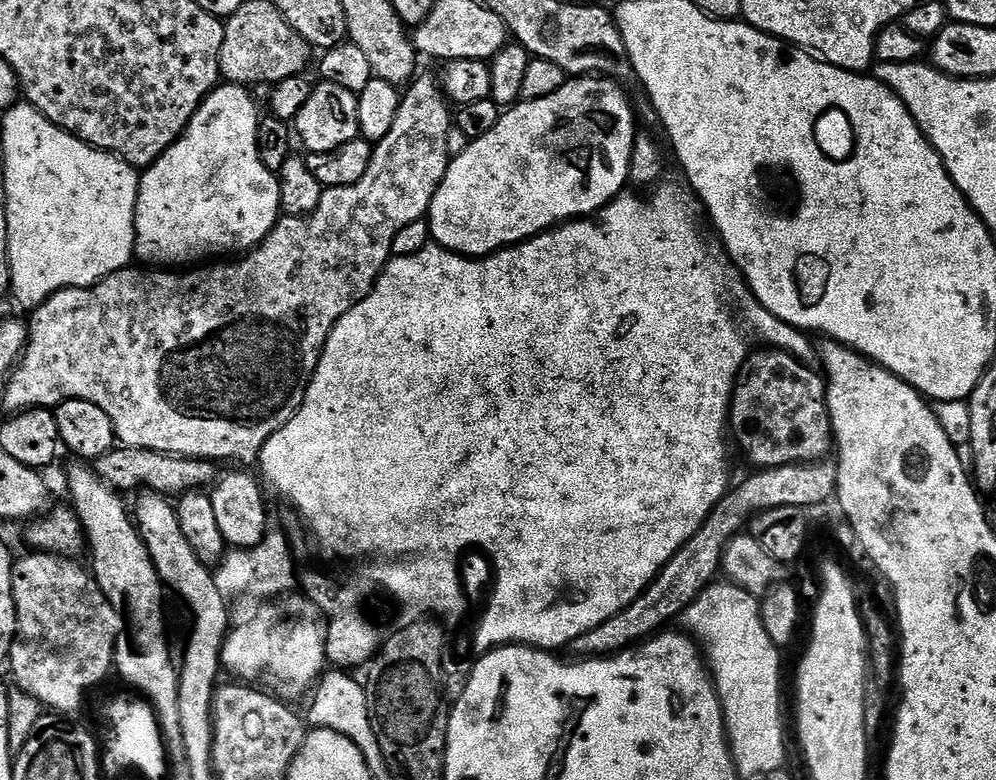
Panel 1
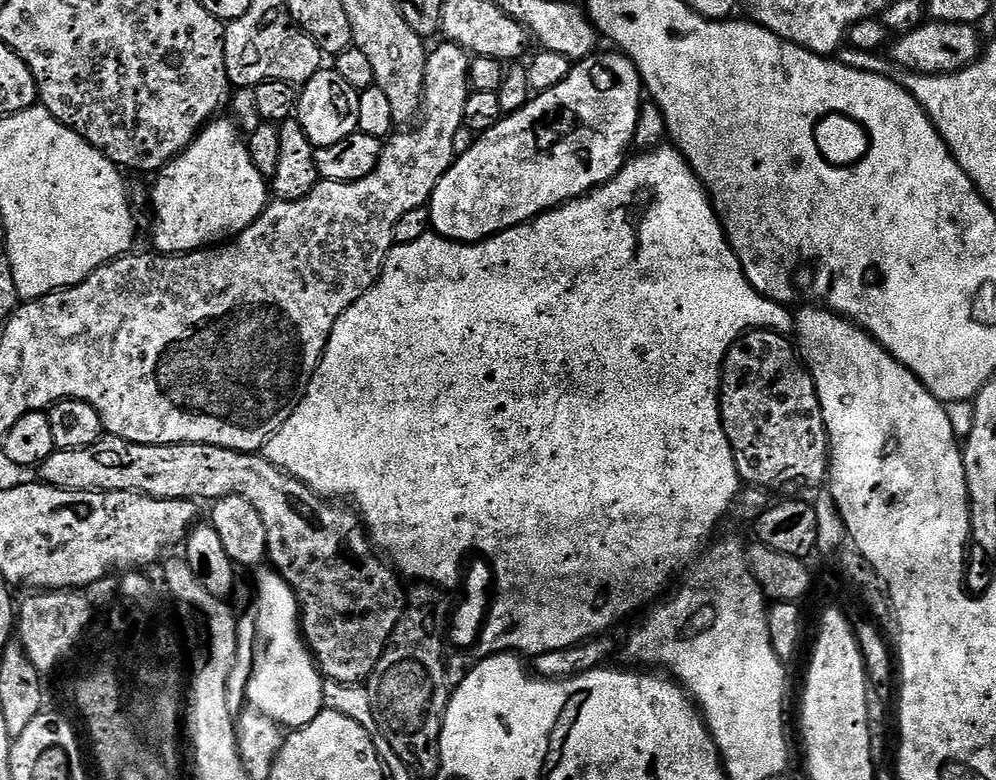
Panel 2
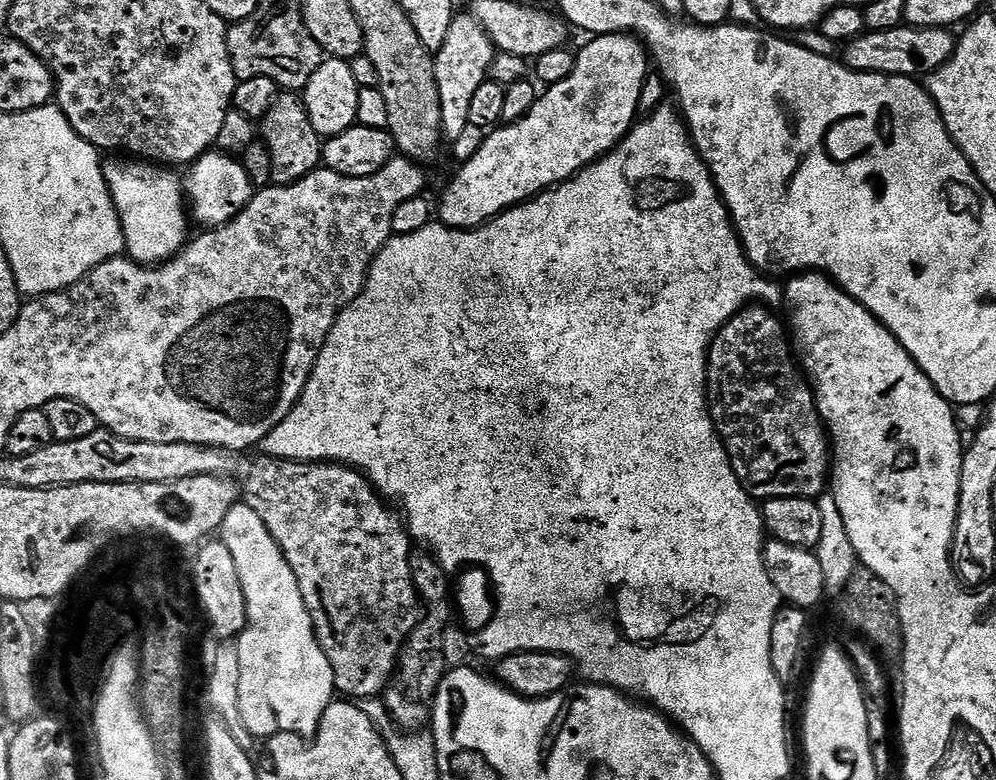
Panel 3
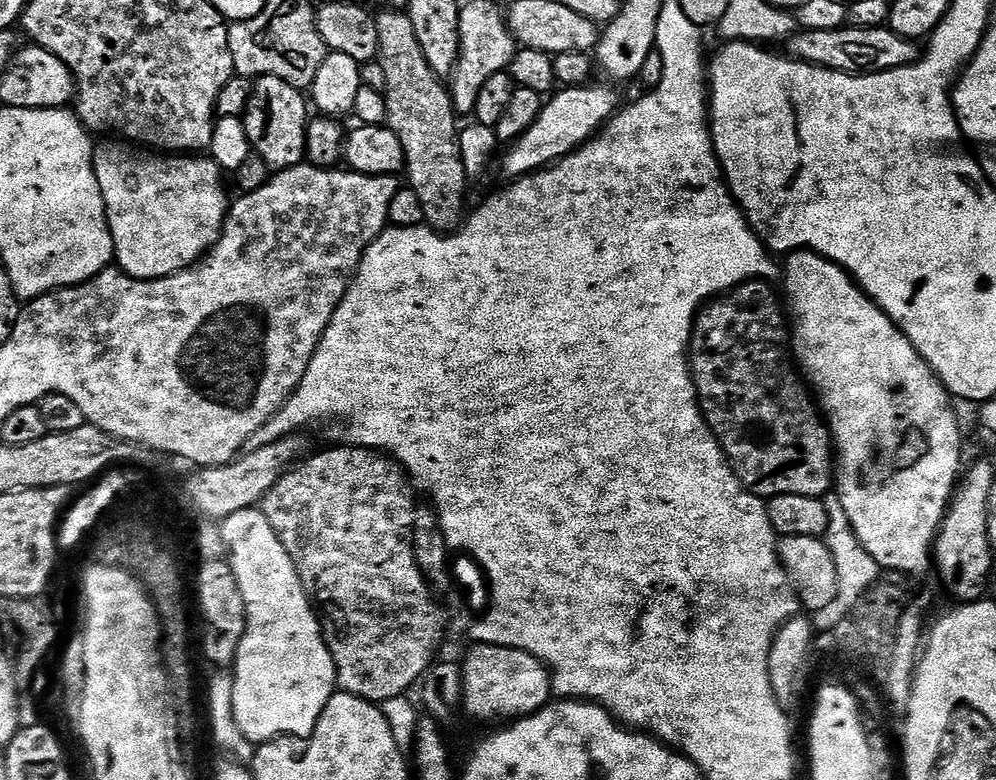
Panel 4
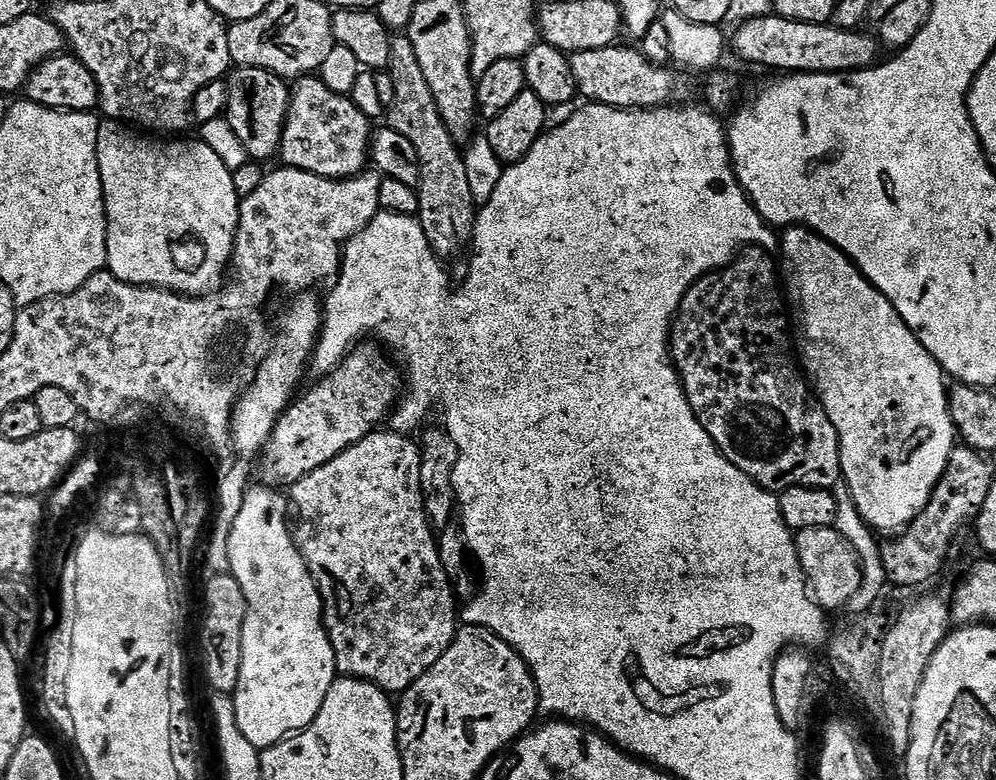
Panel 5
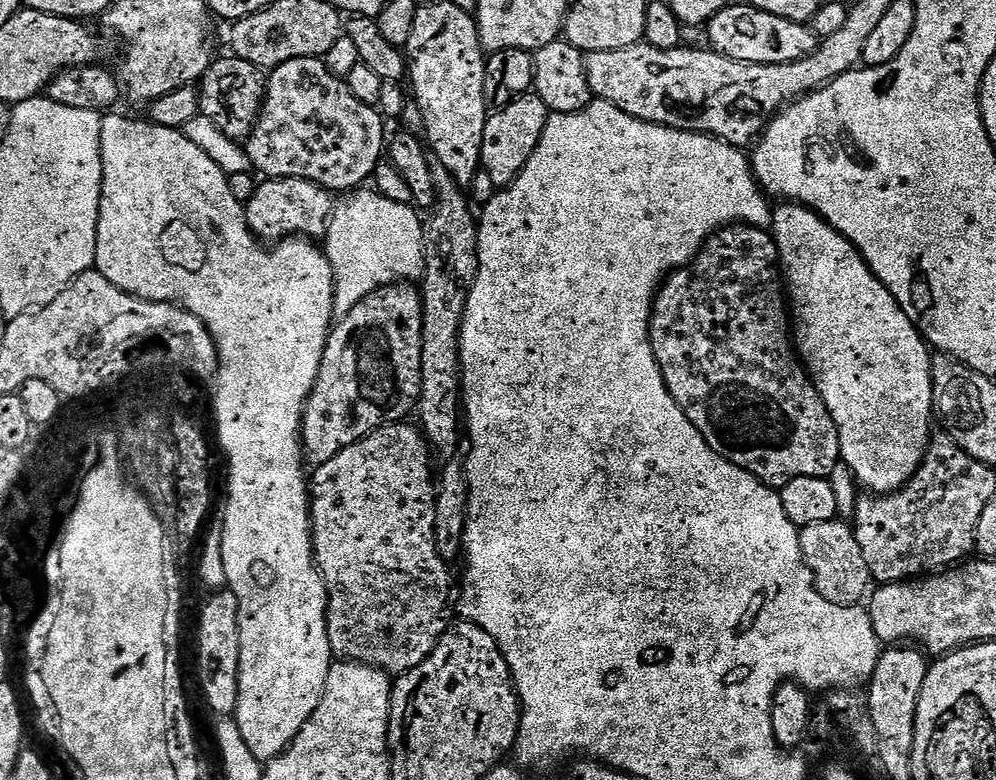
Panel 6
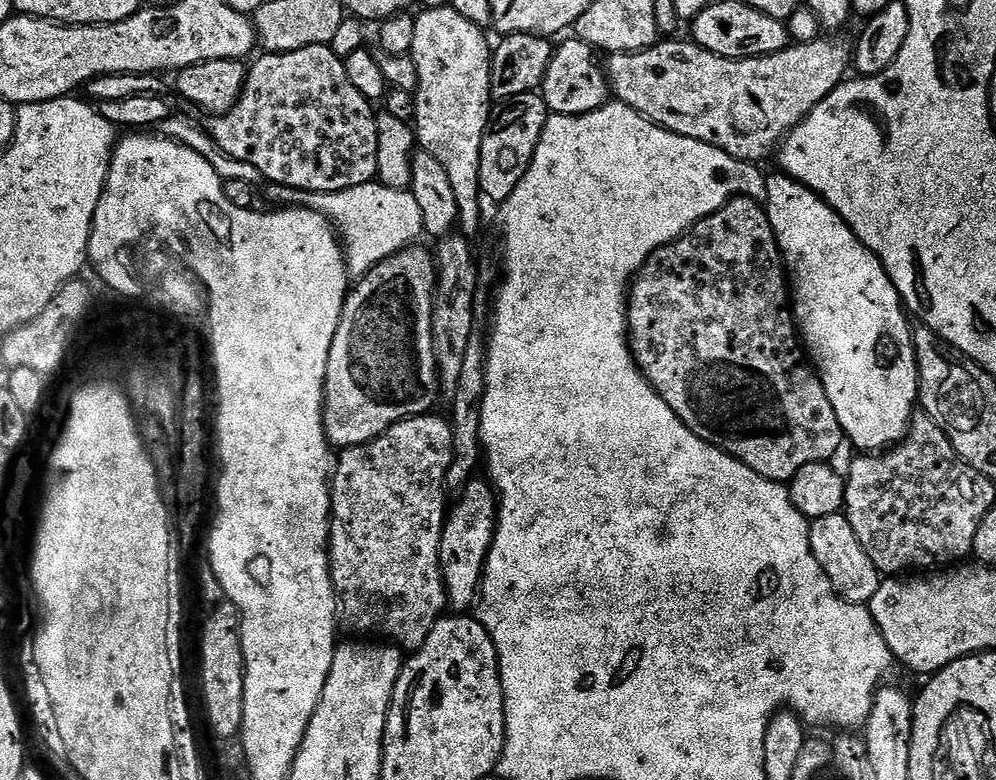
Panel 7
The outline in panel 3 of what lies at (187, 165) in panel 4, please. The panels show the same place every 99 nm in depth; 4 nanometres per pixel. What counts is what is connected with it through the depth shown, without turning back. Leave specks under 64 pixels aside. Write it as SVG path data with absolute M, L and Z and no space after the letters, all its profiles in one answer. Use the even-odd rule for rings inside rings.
M108 158L103 161L103 172L106 180L106 186L110 192L110 198L114 202L116 207L116 213L120 219L121 234L124 236L124 252L127 259L135 260L137 264L143 264L145 266L155 266L157 264L163 264L164 261L172 259L190 239L190 233L188 233L188 224L190 225L190 216L186 211L186 197L184 194L184 186L181 177L175 176L175 171L169 170L164 166L157 166L151 162L141 162L136 158Z

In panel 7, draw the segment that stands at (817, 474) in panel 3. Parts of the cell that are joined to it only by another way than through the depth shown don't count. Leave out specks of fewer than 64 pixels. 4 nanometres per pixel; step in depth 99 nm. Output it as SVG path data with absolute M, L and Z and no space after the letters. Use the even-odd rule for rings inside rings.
M733 196L714 214L702 218L692 231L685 232L672 244L659 248L650 259L640 267L630 285L628 302L628 346L636 359L636 367L648 379L648 384L655 390L662 402L674 410L678 418L698 438L708 444L724 449L735 460L740 460L750 470L754 470L762 478L777 482L791 481L802 466L810 466L810 462L828 462L844 432L838 422L838 414L834 414L834 406L830 406L830 398L826 398L826 390L822 386L815 368L801 351L802 341L796 330L796 321L792 318L790 303L790 284L786 279L784 257L780 255L780 247L776 241L774 230L768 221L768 213L761 201L751 200L748 196Z

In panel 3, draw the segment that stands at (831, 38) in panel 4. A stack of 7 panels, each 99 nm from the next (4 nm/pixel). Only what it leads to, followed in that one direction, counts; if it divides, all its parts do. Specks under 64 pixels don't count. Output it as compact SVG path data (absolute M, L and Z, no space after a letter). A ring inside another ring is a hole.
M901 26L894 30L881 32L865 31L856 40L843 45L843 63L856 72L873 72L883 76L910 76L926 78L938 70L956 52L958 43L955 35L946 28L913 28Z

